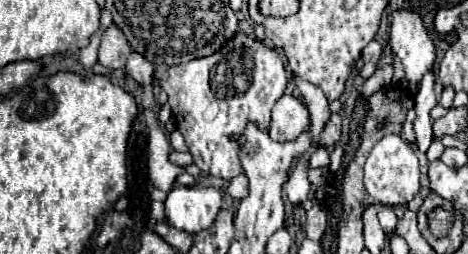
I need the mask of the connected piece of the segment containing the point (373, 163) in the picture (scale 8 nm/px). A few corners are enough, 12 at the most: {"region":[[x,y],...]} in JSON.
{"region":[[401,135],[365,163],[365,189],[383,205],[419,191],[419,159]]}

